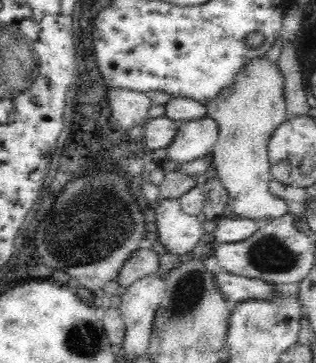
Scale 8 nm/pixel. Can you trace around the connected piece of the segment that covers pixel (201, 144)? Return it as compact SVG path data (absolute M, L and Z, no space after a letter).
M209 116L179 123L171 144L165 146L165 157L175 163L203 158L212 152L218 132L217 123Z

